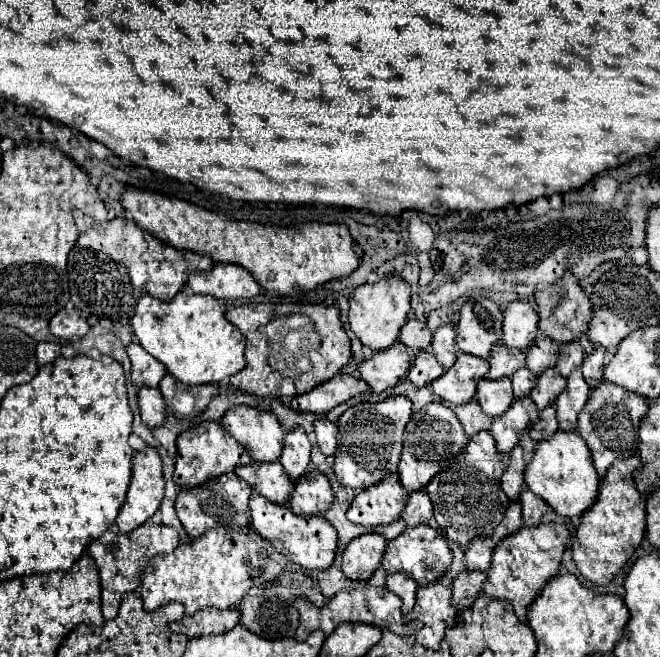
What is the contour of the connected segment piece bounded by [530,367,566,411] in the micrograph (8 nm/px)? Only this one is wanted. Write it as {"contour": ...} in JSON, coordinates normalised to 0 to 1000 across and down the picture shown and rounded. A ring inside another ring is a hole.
{"contour":[[[830,562],[815,574],[812,589],[806,592],[803,604],[812,613],[815,626],[821,626],[830,613],[842,610],[842,604],[858,592],[858,577],[845,568],[845,562]]]}

